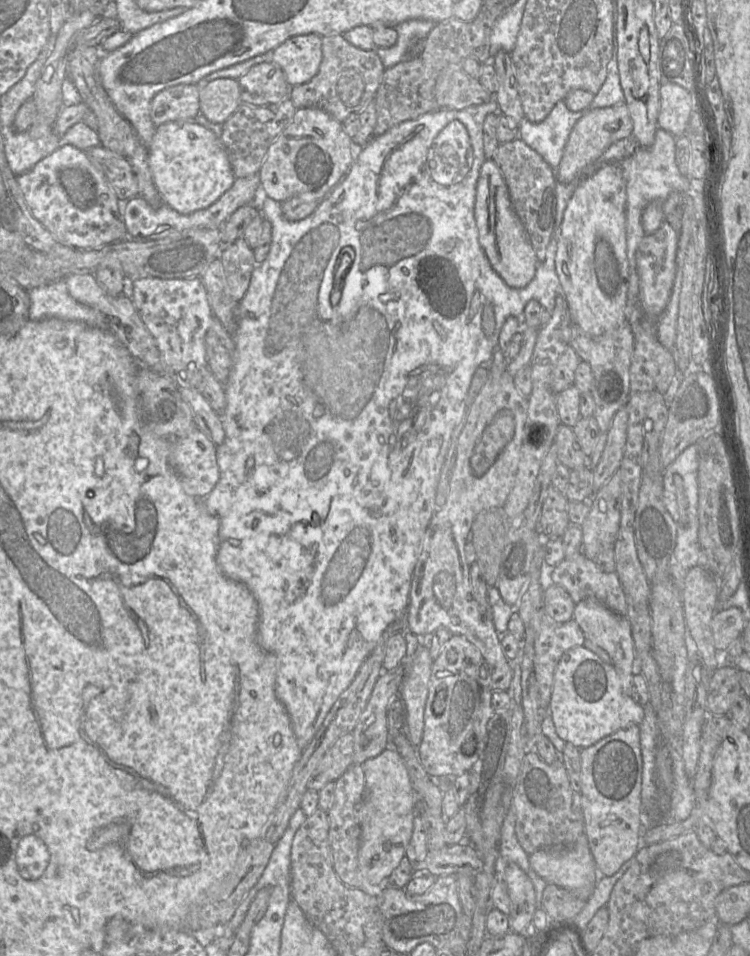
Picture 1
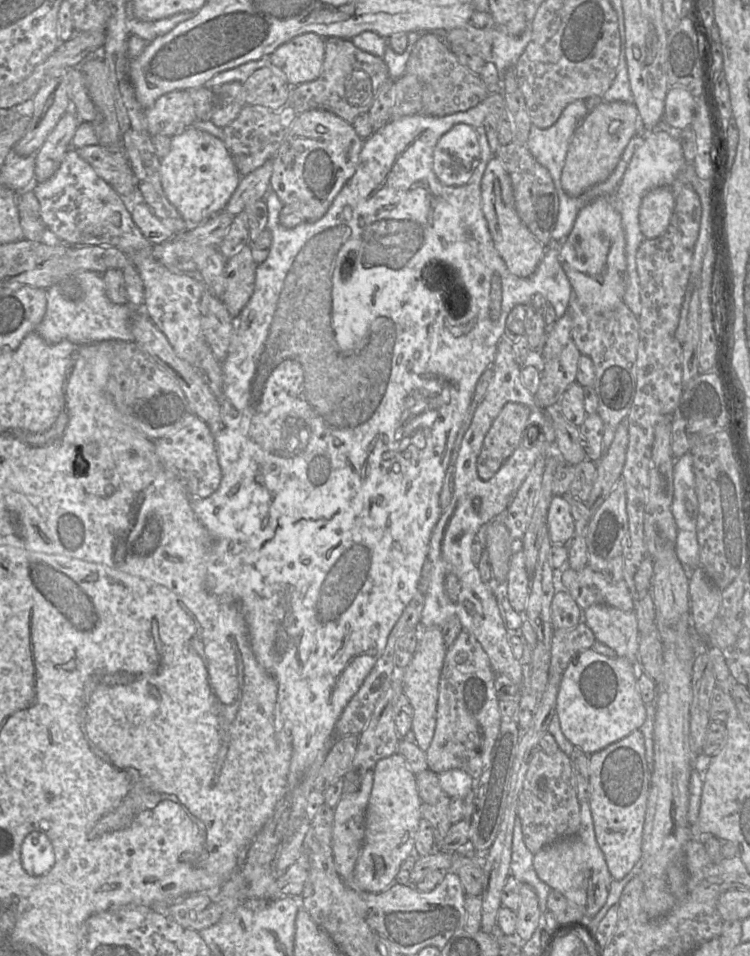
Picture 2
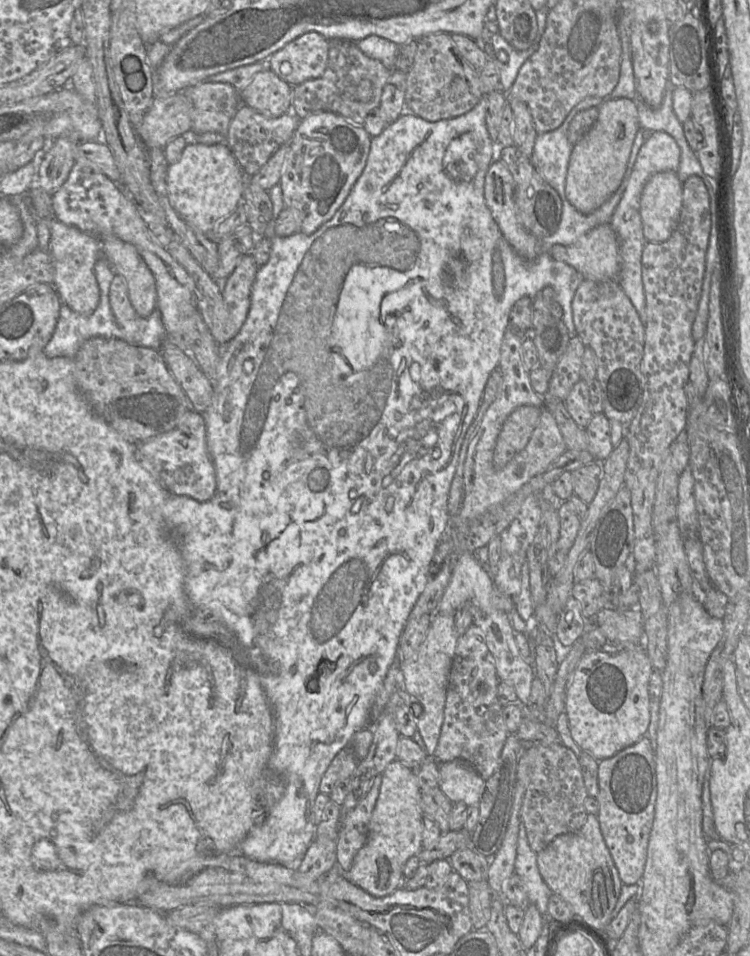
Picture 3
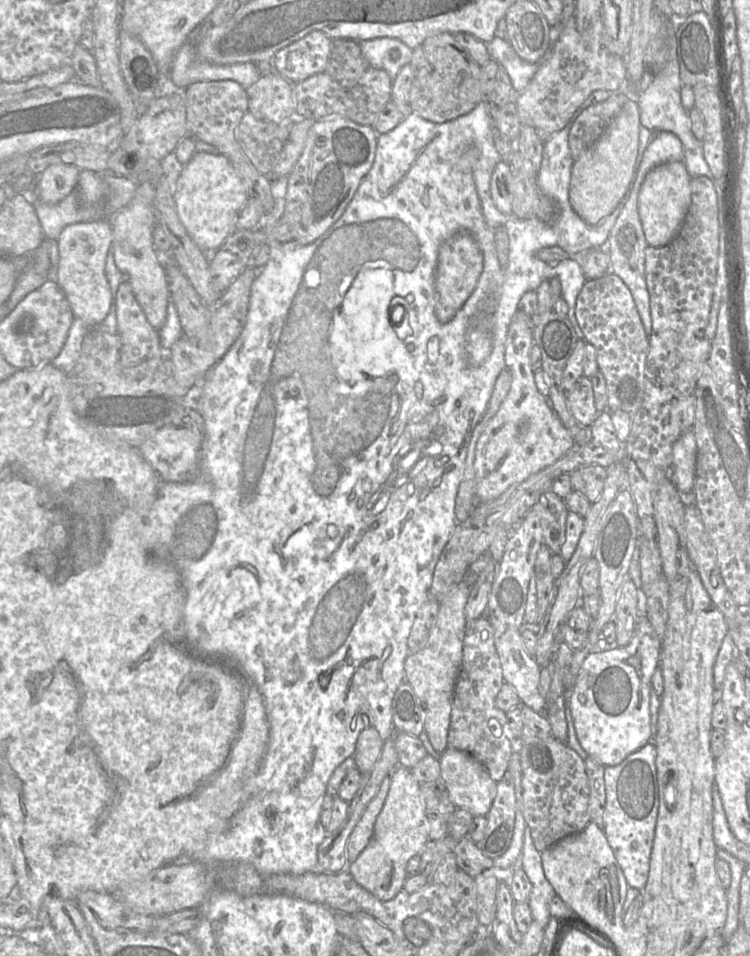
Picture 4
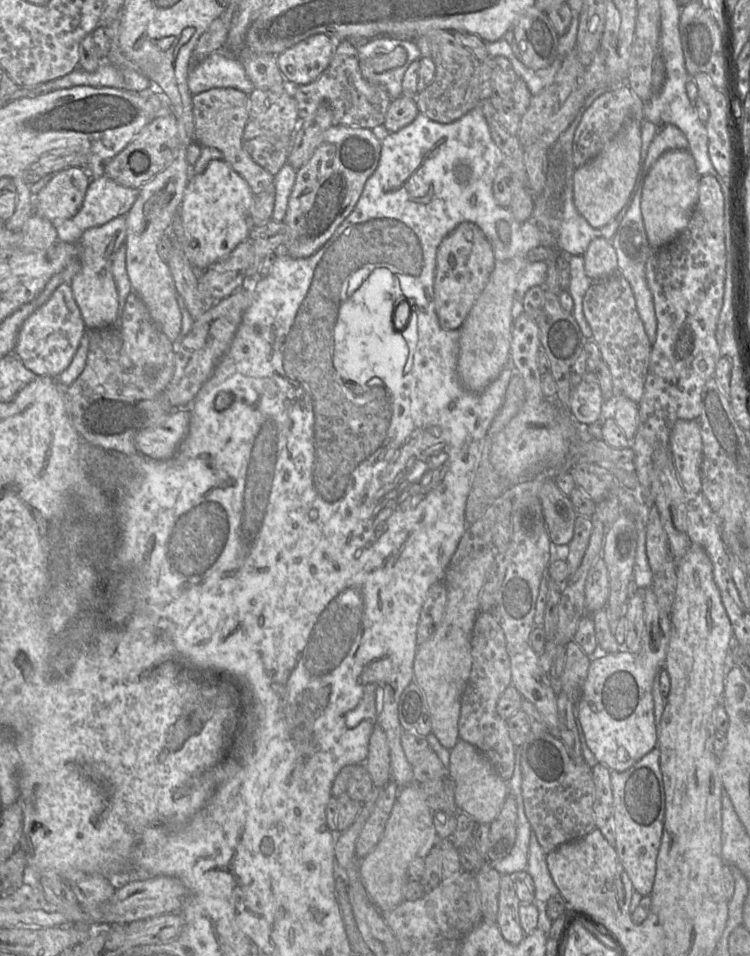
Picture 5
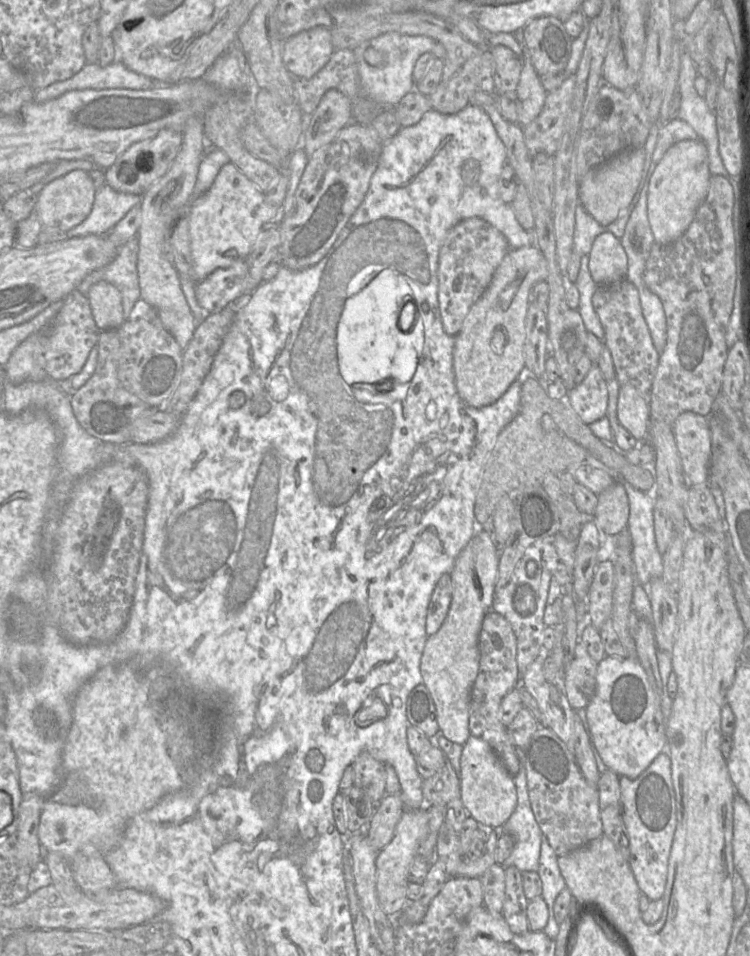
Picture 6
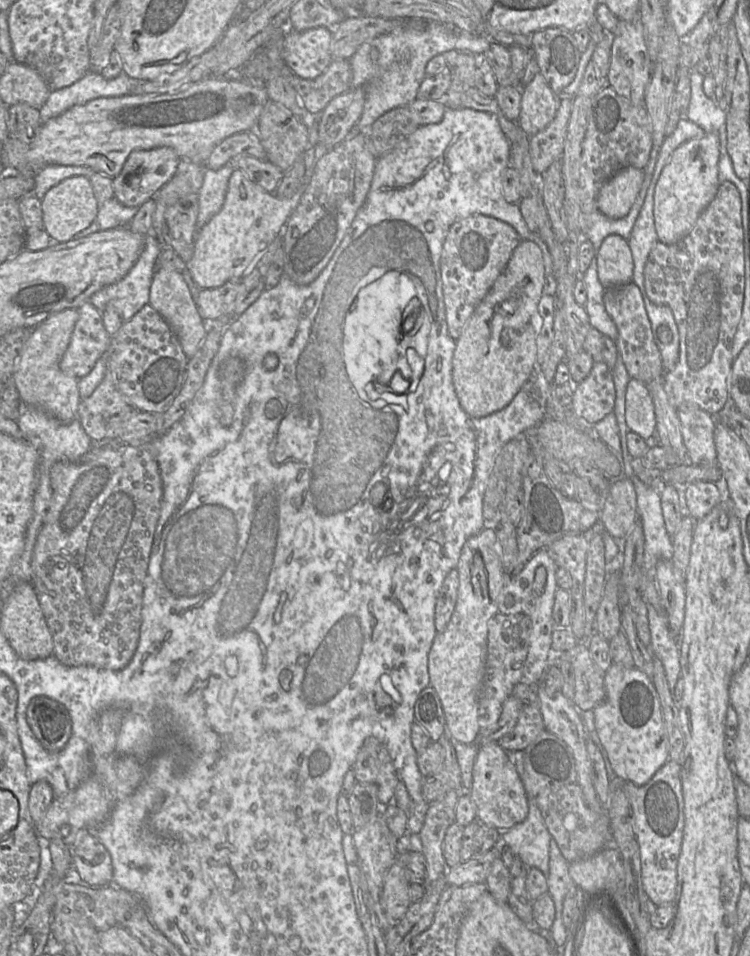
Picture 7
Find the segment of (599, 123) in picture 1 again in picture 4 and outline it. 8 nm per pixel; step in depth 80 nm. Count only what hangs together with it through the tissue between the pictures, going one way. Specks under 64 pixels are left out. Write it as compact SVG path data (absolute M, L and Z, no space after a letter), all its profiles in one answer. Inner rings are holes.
M630 98L601 137L574 160L569 201L573 210L587 224L596 225L612 214L628 189L631 189L635 178L640 126L637 101Z

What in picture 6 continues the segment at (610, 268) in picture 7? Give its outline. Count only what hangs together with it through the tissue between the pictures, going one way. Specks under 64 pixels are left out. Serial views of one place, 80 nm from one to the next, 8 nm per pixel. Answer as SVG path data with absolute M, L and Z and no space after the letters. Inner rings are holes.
M613 233L597 236L588 257L590 274L598 285L626 279L628 257L621 240Z

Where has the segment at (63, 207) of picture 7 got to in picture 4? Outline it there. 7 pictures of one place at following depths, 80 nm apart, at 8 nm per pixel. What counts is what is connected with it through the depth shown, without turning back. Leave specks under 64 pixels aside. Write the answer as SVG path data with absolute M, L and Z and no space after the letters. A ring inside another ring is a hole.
M51 164L39 176L36 198L46 204L56 204L73 193L80 170L74 165Z

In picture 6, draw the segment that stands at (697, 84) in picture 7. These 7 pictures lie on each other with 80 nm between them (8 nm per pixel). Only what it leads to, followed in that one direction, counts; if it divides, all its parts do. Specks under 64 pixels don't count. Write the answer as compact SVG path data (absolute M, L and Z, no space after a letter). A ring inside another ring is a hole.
M682 52L680 59L679 78L677 83L678 90L681 94L681 104L677 118L687 122L697 133L698 138L706 145L708 152L709 172L712 176L716 176L717 172L714 170L713 166L713 161L715 160L715 150L717 150L717 156L720 159L720 154L718 151L716 117L715 113L709 109L704 98L698 95L694 87L694 81L698 76L697 72L696 65L690 58L689 54Z

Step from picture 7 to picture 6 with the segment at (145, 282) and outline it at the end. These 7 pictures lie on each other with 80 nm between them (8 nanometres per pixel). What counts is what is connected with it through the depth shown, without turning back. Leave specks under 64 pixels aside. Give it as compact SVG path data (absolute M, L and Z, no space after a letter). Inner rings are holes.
M131 238L118 248L114 259L99 270L90 273L79 285L85 294L89 287L99 281L113 284L121 294L124 319L128 318L136 301L140 298L137 272L138 241Z

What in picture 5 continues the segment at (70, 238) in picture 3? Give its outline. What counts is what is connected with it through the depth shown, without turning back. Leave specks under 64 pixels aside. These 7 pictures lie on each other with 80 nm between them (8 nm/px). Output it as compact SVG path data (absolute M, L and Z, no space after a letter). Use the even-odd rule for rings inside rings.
M119 216L101 226L87 229L77 242L80 270L69 285L87 329L118 325L118 293L110 269L114 254L124 244L126 231L125 216Z

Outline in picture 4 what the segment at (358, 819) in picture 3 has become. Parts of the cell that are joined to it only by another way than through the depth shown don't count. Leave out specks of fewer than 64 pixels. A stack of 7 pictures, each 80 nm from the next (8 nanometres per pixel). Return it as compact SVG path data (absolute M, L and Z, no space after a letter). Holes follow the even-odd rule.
M390 776L385 777L379 787L377 794L369 802L363 815L350 834L346 845L348 863L352 863L354 860L356 860L359 854L370 842L374 833L376 819L385 803L387 794L390 789L390 784Z

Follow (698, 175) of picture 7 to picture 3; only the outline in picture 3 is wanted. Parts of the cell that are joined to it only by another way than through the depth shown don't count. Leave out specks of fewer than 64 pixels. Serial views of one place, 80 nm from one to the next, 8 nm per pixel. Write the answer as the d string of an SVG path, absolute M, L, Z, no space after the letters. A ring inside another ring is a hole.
M677 171L659 172L645 184L640 200L643 234L647 242L662 243L674 232L683 201Z

